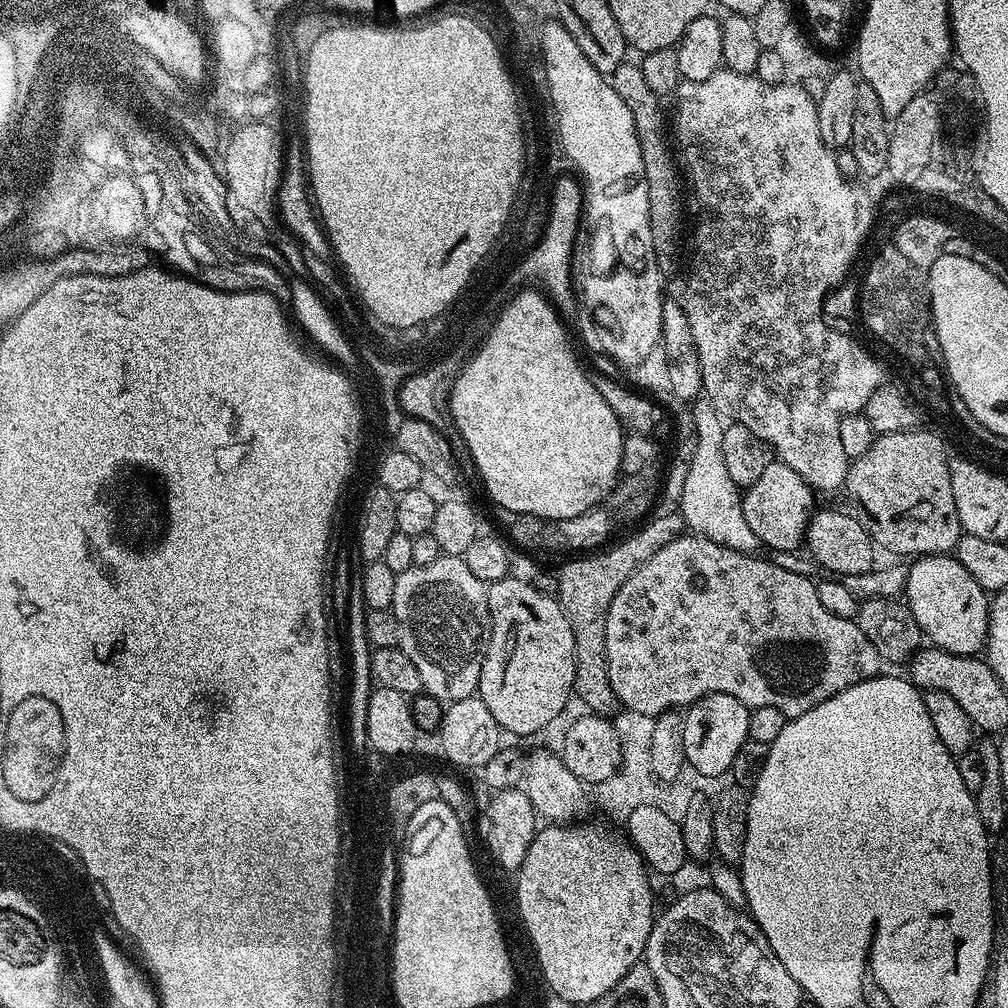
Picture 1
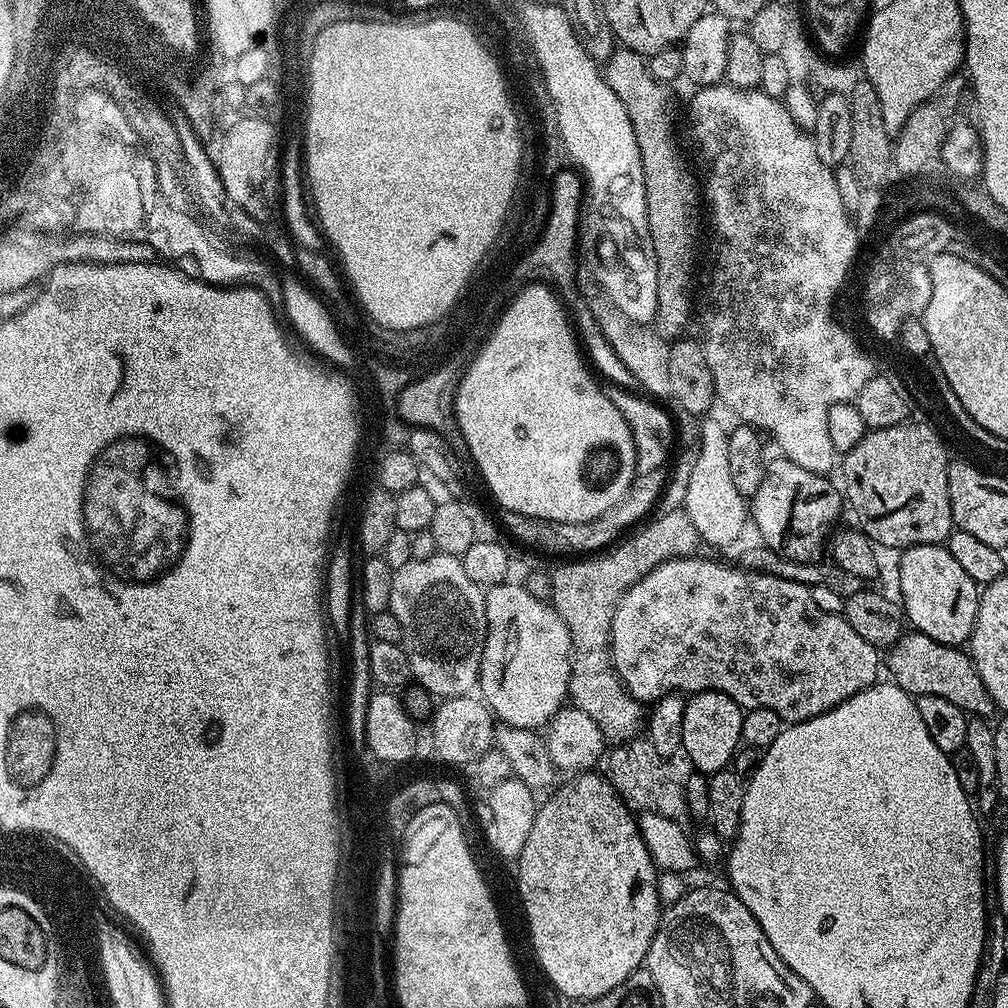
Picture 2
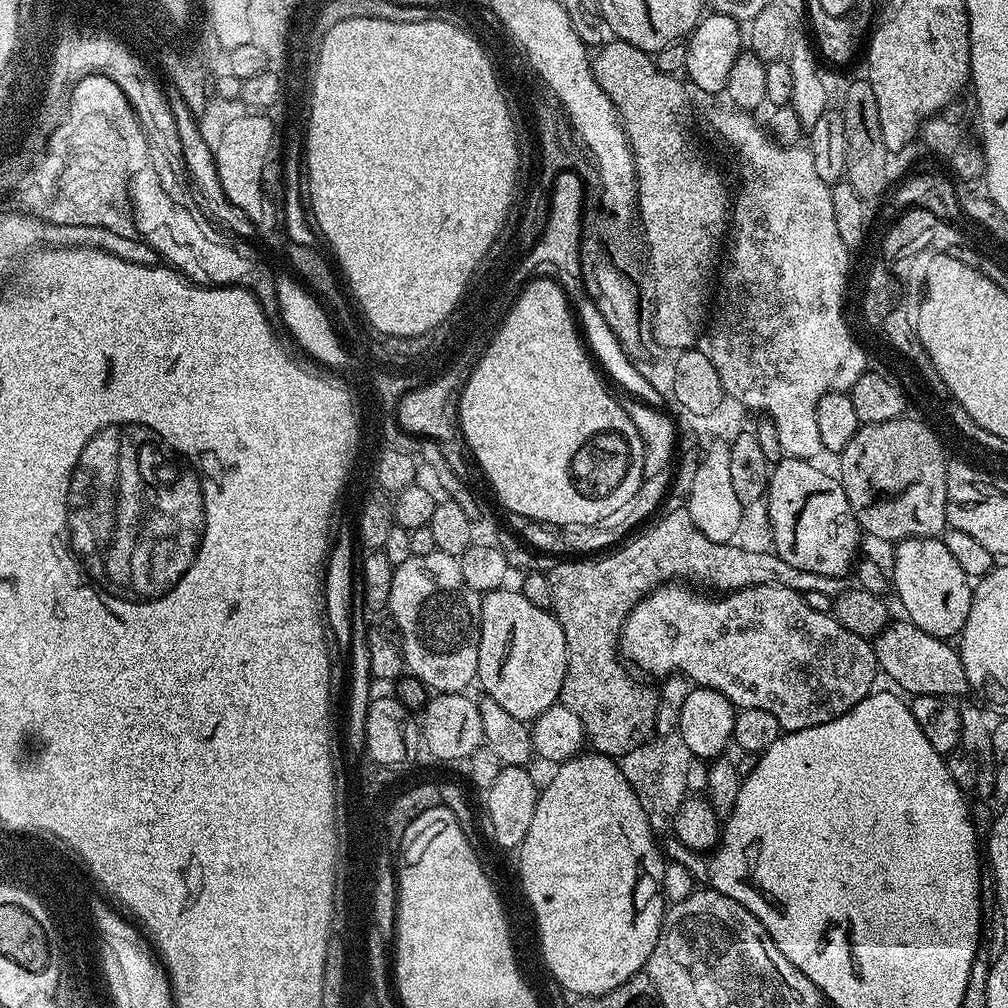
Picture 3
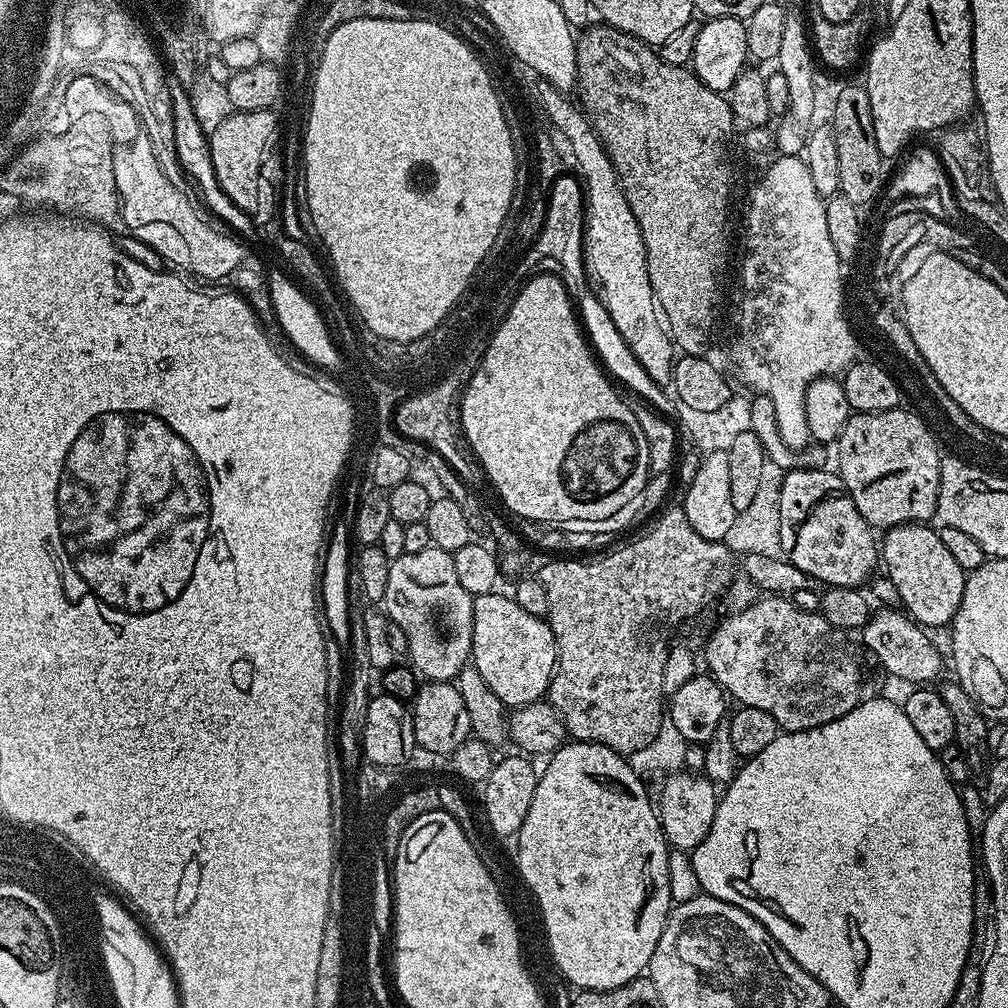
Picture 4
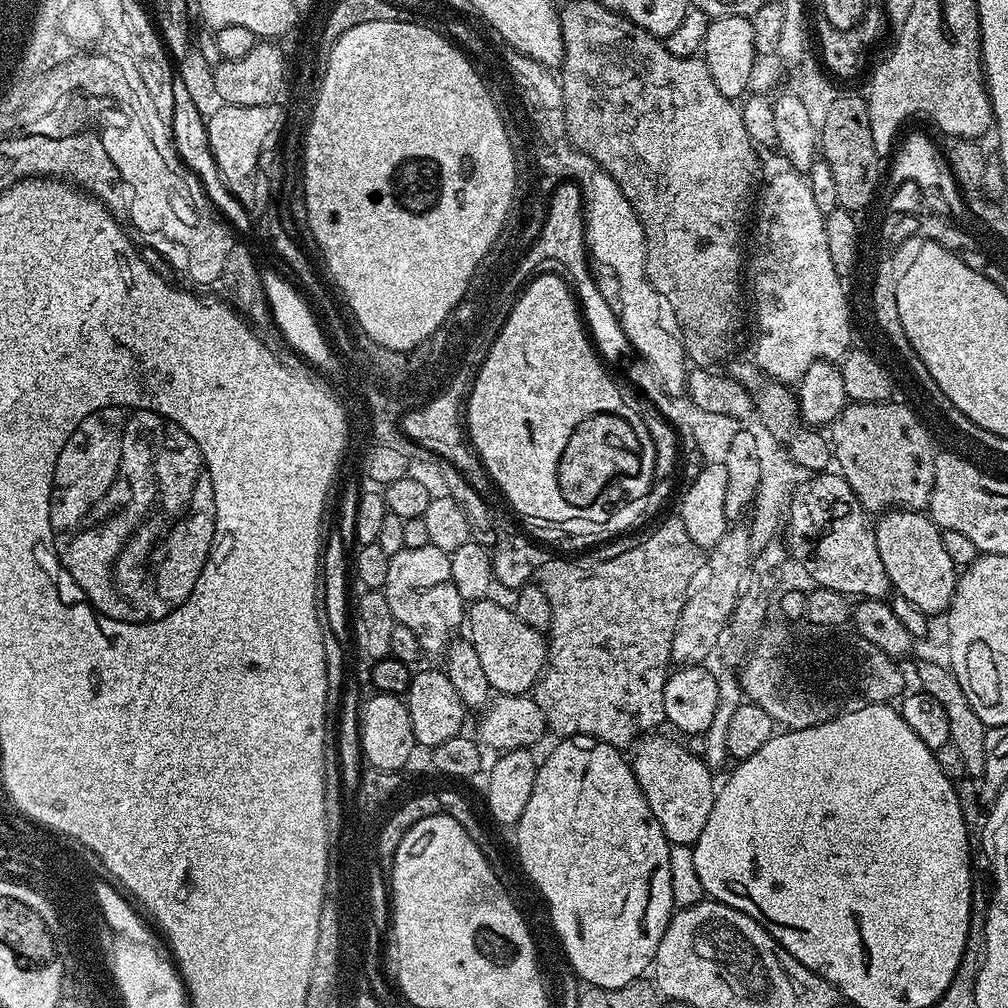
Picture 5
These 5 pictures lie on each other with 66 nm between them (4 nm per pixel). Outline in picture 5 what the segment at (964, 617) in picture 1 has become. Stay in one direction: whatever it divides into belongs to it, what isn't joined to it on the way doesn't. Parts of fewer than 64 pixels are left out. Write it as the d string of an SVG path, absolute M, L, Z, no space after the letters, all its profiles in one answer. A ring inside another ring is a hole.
M896 508L885 511L879 519L874 524L878 554L882 554L882 566L886 566L886 574L890 578L893 589L908 598L918 610L924 612L929 618L935 617L935 612L947 613L948 606L954 598L958 569L954 562L950 562L950 554L946 554L946 550L942 546L941 529L936 527L931 516L920 510Z

